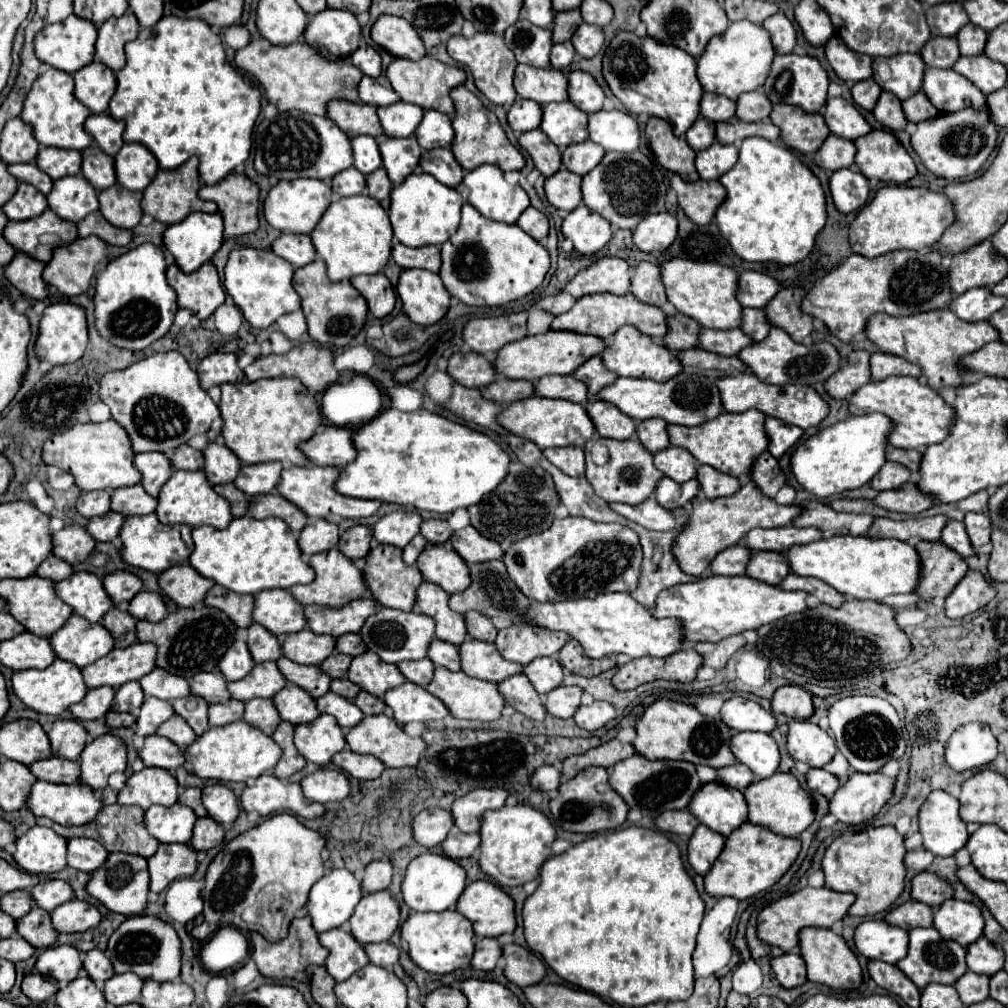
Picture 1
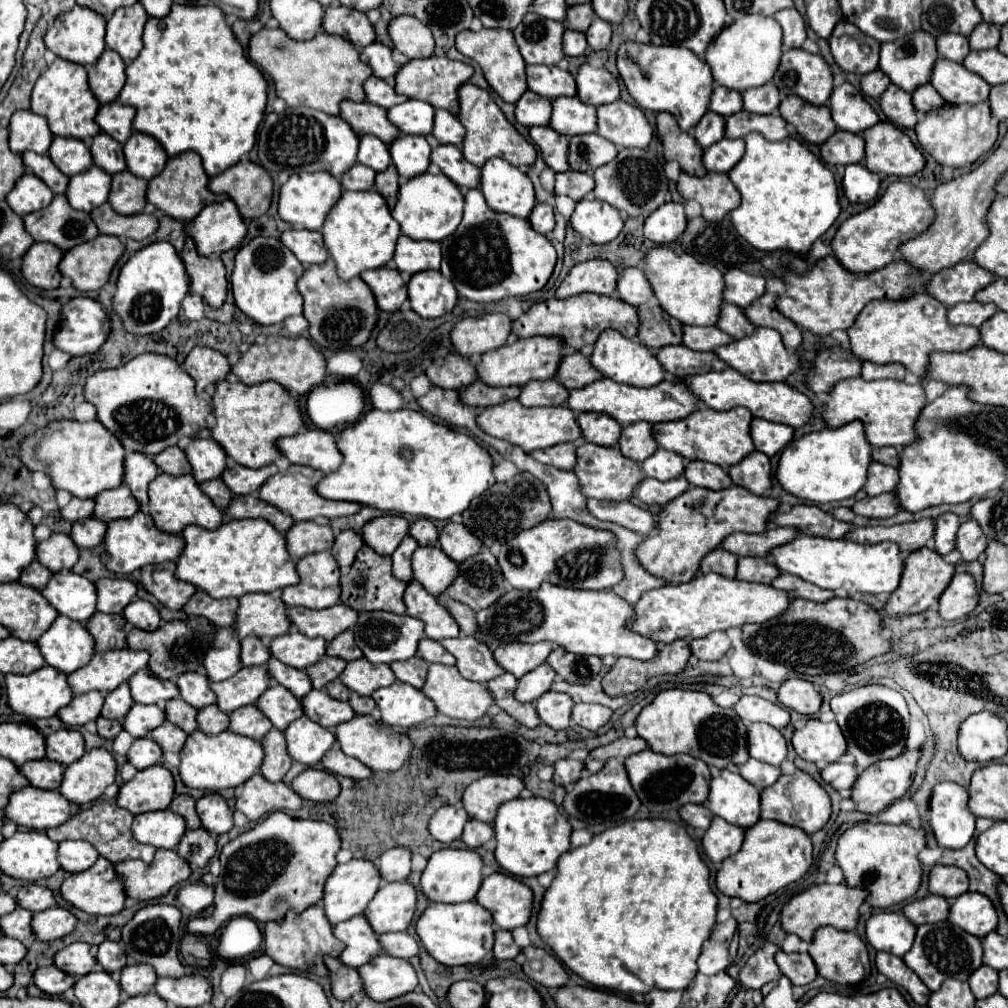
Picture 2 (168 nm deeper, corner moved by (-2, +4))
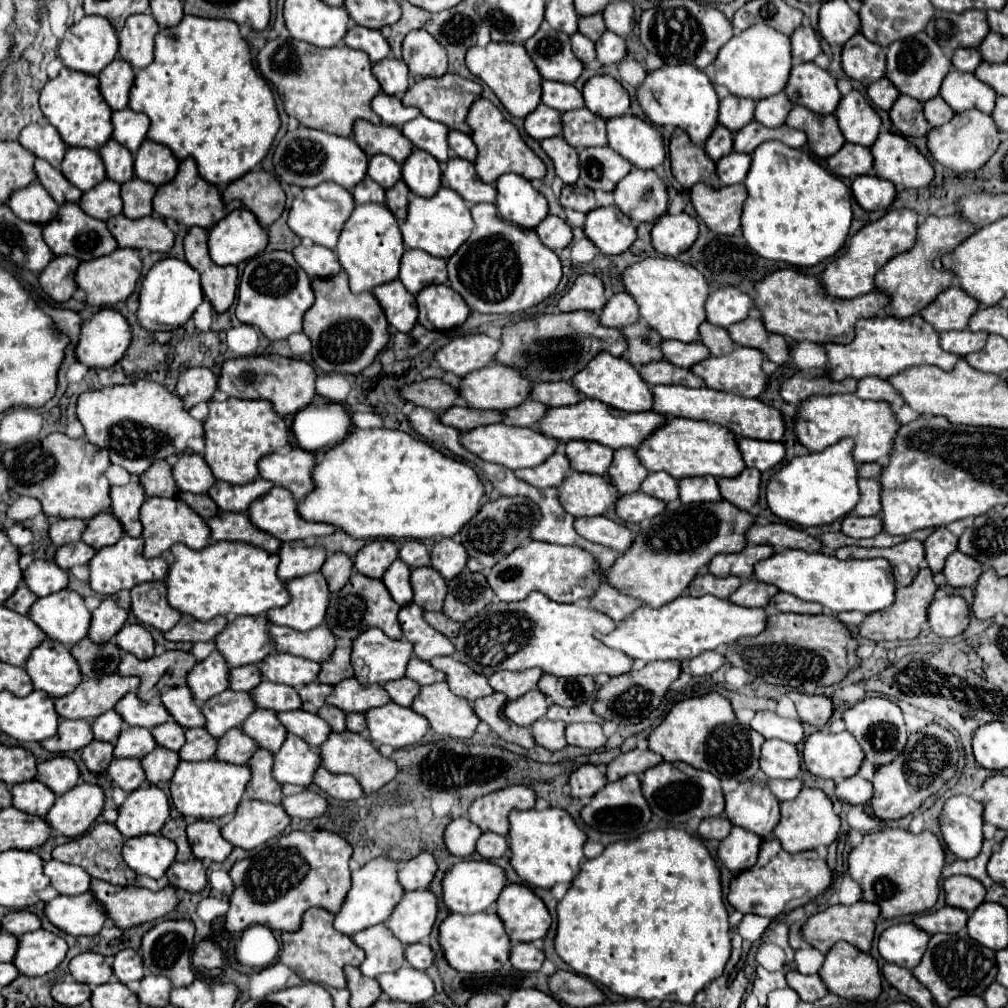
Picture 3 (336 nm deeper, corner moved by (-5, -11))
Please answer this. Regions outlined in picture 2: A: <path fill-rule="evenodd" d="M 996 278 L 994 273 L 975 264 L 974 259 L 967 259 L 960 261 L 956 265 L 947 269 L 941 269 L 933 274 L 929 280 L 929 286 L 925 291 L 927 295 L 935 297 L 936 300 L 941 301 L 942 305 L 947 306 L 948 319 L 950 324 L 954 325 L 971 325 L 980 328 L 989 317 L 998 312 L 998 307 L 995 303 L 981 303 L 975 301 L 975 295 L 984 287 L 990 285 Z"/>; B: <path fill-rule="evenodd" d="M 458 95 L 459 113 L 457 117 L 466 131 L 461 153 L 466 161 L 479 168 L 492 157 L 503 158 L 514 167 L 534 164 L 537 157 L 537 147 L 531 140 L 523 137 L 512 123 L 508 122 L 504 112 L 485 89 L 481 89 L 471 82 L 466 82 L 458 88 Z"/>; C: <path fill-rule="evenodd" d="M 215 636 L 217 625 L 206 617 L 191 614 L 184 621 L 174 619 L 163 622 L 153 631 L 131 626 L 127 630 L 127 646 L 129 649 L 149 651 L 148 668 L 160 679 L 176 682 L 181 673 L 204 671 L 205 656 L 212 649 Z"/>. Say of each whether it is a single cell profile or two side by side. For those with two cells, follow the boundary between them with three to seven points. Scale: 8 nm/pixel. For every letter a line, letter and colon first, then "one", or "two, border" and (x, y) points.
A: two, border (974, 300), (960, 301), (947, 308)
B: one
C: one

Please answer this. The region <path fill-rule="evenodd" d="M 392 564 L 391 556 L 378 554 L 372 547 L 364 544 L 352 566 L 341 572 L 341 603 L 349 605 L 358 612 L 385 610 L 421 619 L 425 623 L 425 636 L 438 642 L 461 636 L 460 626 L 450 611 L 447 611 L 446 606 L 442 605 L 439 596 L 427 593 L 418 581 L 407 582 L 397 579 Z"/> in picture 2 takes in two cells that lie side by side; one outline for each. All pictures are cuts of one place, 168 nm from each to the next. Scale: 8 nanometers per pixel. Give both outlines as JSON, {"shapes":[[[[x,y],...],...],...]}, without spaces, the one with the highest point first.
{"shapes":[[[[364,544],[358,551],[352,566],[341,572],[341,603],[349,605],[358,612],[385,610],[406,614],[404,592],[408,582],[394,576],[392,564],[391,556],[378,554],[372,547]]],[[[410,580],[404,592],[406,614],[421,619],[425,623],[425,636],[440,642],[442,639],[461,636],[460,626],[452,617],[439,596],[427,593],[418,581]]]]}

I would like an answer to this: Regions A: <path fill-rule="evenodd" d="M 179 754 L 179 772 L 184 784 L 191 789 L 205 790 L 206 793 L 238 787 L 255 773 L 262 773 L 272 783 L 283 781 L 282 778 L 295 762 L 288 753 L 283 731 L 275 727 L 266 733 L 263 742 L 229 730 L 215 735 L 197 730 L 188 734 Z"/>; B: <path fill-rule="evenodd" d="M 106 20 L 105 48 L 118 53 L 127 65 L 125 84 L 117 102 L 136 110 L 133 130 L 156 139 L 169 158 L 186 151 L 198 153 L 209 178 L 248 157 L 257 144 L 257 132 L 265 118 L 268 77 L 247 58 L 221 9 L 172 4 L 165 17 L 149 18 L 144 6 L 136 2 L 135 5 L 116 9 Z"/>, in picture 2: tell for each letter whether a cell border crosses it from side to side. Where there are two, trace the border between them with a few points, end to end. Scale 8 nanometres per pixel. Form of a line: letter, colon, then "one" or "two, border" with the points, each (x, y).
A: two, border (263, 742), (262, 752), (264, 754), (259, 772)
B: two, border (149, 18), (142, 29), (142, 46), (139, 53), (127, 65)

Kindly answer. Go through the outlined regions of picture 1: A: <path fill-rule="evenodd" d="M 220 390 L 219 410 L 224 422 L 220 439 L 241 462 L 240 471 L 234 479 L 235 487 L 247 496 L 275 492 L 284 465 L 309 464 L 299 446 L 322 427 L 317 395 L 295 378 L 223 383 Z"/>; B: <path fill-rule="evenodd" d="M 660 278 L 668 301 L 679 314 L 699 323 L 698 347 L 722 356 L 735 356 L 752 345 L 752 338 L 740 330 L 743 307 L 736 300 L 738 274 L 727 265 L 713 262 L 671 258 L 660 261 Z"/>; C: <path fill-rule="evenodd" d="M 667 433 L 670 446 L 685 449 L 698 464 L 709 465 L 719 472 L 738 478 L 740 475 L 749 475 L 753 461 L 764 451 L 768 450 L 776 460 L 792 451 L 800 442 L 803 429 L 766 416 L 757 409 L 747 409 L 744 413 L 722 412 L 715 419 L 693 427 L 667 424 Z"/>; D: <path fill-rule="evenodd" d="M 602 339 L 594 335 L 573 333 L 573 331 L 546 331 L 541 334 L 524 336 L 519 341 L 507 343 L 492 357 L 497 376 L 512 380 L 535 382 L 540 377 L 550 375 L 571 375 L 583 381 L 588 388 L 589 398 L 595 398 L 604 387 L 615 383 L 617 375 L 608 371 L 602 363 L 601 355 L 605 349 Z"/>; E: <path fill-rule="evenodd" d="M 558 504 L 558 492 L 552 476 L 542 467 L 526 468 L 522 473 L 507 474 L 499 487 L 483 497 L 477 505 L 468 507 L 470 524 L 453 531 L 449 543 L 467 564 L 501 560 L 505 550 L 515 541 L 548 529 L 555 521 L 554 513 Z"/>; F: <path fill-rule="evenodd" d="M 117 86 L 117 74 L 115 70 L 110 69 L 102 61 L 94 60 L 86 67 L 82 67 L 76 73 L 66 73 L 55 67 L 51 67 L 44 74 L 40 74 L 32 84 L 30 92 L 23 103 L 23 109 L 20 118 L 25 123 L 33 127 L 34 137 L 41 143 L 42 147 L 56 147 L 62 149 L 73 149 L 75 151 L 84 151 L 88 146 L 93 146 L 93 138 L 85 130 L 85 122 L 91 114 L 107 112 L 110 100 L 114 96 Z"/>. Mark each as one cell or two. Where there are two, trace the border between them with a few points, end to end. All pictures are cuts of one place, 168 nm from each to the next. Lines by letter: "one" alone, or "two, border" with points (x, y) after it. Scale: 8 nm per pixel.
A: two, border (241, 464), (279, 461), (283, 465)
B: two, border (701, 328), (720, 329), (738, 328)
C: two, border (766, 416), (763, 430), (767, 438), (767, 449)
D: two, border (598, 355), (596, 354), (584, 360), (573, 373)
E: two, border (469, 525), (471, 524), (482, 535), (495, 540), (504, 550)
F: two, border (73, 74), (74, 95), (91, 113)

